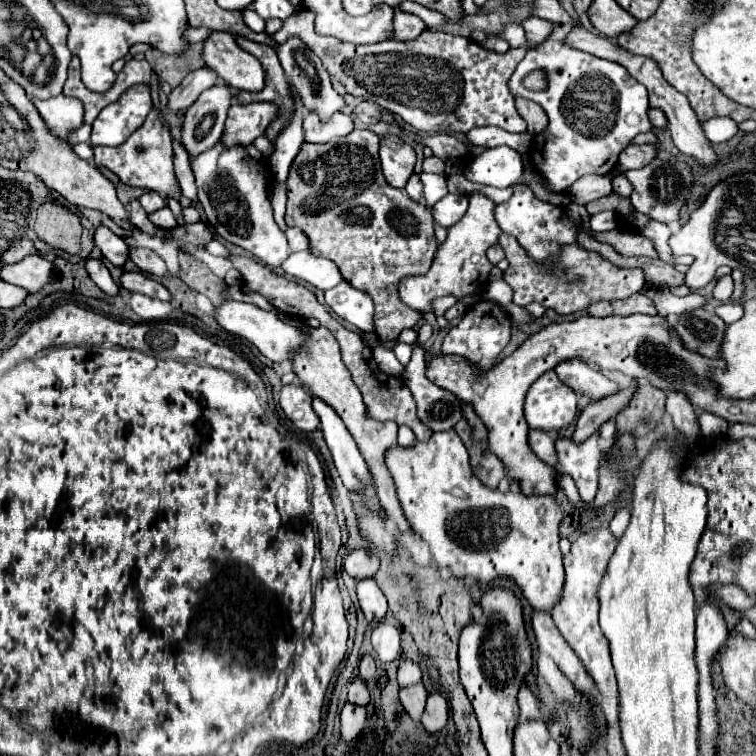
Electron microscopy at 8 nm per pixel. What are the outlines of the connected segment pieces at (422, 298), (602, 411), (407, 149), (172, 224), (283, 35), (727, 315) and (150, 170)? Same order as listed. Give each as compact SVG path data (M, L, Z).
M481 193L469 195L467 213L453 227L449 227L449 237L439 247L429 273L419 275L419 277L407 277L407 279L401 281L399 293L401 293L401 299L409 307L413 307L413 309L417 309L421 313L429 313L429 311L433 311L431 301L435 297L451 293L457 299L461 299L467 293L477 295L477 293L481 293L485 289L487 275L489 275L489 271L493 267L485 253L487 253L489 247L499 243L499 235L501 235L501 229L499 229L499 225L495 221L495 215L493 215L495 207L497 205L487 195L481 195Z
M633 387L621 389L617 395L611 395L609 399L601 399L597 403L589 403L581 411L581 415L577 419L577 425L575 425L575 433L573 433L571 439L575 443L585 441L603 421L607 421L613 415L617 415L627 405L627 401L631 399L631 395L633 395Z
M387 135L381 139L381 169L391 187L403 189L409 181L409 175L413 175L415 167L415 151L409 143L405 143L401 137Z
M163 207L163 209L155 211L153 215L149 215L149 219L151 219L151 223L153 223L155 227L165 229L165 231L171 231L171 229L177 227L177 221L175 221L175 217L173 217L173 213L171 213L169 207Z
M297 11L281 31L273 35L277 43L285 43L289 37L301 39L323 61L331 77L335 77L349 95L369 99L379 107L399 115L405 123L425 133L465 133L473 127L497 125L509 133L525 133L527 123L515 109L515 99L507 89L513 67L525 57L525 53L545 40L553 23L527 17L522 22L527 45L509 49L507 53L487 51L479 43L463 35L449 35L441 31L425 29L413 41L385 41L373 45L345 43L335 37L321 37L313 29L315 15L311 11Z
M727 301L727 303L717 305L717 307L715 307L715 313L717 313L727 325L731 325L733 321L739 321L739 319L743 317L745 309L743 309L741 303L731 303L731 301Z
M159 111L149 113L145 123L125 141L118 146L118 150L112 147L97 146L93 148L94 162L97 167L105 167L113 171L125 185L131 187L147 187L151 191L157 191L165 197L181 199L181 187L177 183L175 171L173 171L173 149L171 149L171 133L167 121L163 121Z

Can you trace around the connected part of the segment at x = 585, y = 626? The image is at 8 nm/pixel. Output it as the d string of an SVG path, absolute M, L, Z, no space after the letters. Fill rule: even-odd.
M593 529L593 531L583 533L577 541L573 541L571 551L563 557L563 563L565 563L563 595L561 595L559 605L551 611L553 621L555 621L557 629L561 631L563 639L579 655L585 669L597 683L597 689L603 697L603 713L607 717L607 725L619 723L619 719L617 719L619 693L617 693L617 679L615 679L611 655L609 655L609 641L605 639L605 635L599 627L599 621L597 621L597 613L599 613L597 587L605 575L605 567L609 565L613 549L617 549L617 543L619 543L619 539L613 537L613 533L609 529ZM605 697L613 697L613 699L605 699Z

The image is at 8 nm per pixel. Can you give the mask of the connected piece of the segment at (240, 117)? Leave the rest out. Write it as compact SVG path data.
M249 103L249 105L231 105L225 131L221 135L223 147L251 145L253 139L265 133L267 125L277 117L277 107L273 103Z

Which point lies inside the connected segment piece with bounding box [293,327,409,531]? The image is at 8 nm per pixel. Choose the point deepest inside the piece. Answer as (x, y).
(319, 365)

